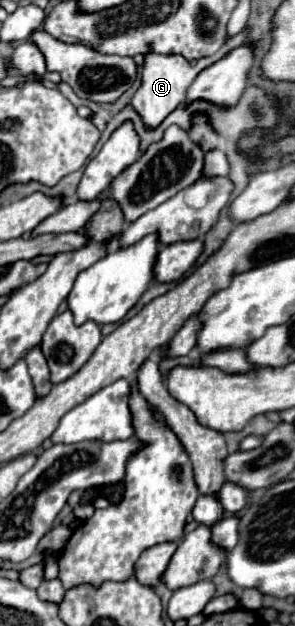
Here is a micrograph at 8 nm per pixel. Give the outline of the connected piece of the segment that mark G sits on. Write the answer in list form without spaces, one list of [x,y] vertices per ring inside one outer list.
[[[243,30],[237,34],[237,36],[229,38],[215,55],[204,57],[198,60],[196,64],[191,64],[191,62],[189,62],[187,58],[183,58],[181,54],[155,54],[153,50],[145,52],[145,54],[143,54],[143,66],[141,66],[141,74],[143,74],[143,76],[141,76],[141,86],[139,86],[139,90],[135,92],[135,96],[131,98],[133,108],[141,114],[141,118],[145,120],[145,124],[147,124],[149,128],[159,126],[159,124],[163,122],[163,118],[165,118],[169,112],[173,112],[173,110],[179,106],[179,102],[185,98],[187,88],[193,84],[195,76],[197,76],[201,70],[221,59],[227,52],[233,50],[233,48],[242,45],[248,36],[249,30]]]

